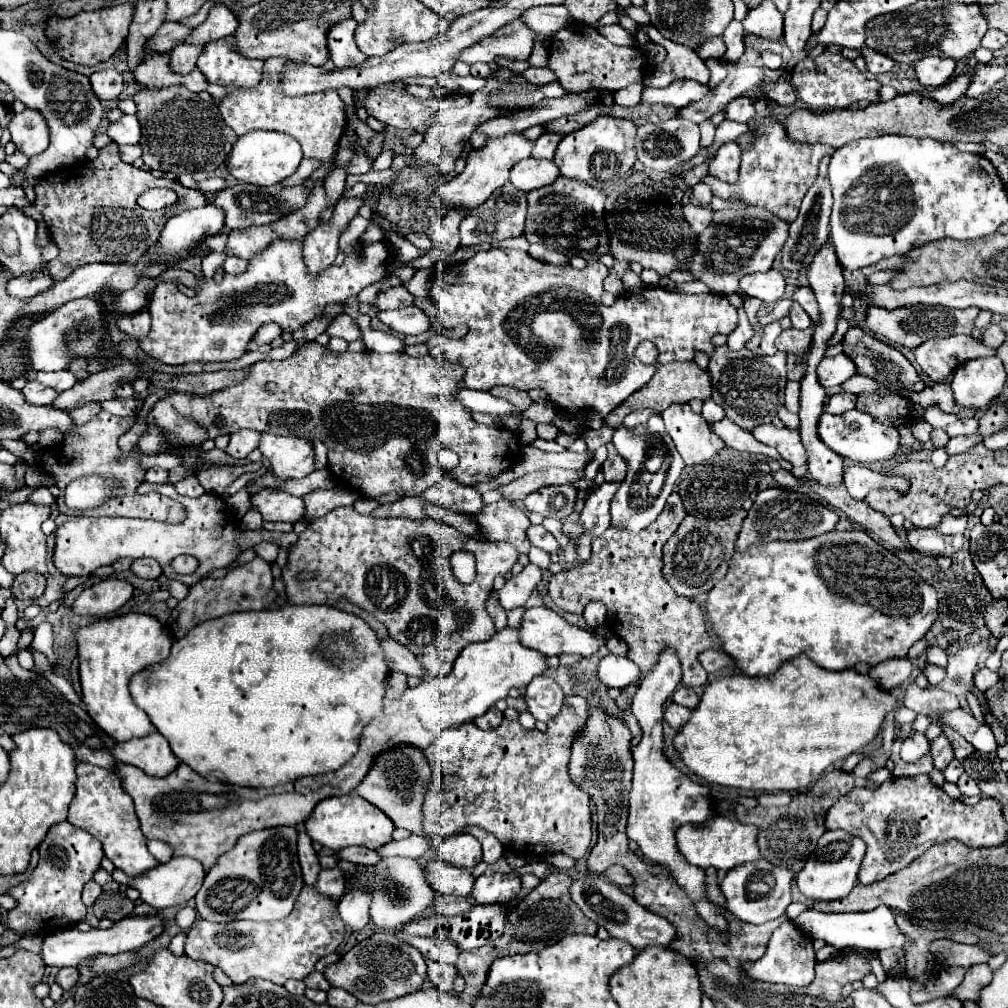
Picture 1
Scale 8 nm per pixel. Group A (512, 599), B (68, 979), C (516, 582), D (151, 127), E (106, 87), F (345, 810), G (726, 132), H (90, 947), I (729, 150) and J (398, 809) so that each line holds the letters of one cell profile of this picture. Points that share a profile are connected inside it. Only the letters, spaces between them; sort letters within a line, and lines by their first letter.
A C
B
D
E
F
G
H
I
J

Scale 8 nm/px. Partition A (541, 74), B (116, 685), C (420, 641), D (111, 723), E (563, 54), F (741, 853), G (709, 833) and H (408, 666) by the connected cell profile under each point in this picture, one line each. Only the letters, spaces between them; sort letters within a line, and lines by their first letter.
A
B D
C
E
F G
H

